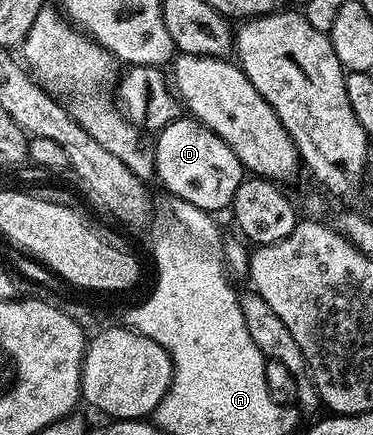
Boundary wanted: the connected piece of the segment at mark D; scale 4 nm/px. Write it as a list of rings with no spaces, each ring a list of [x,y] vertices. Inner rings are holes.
[[[180,116],[177,120],[173,120],[173,124],[158,131],[154,138],[155,178],[172,194],[172,199],[188,202],[208,212],[226,211],[230,207],[237,188],[243,183],[245,171],[243,165],[237,160],[233,148],[229,148],[229,144],[225,144],[221,136],[214,134],[209,127],[202,126],[196,118]]]

